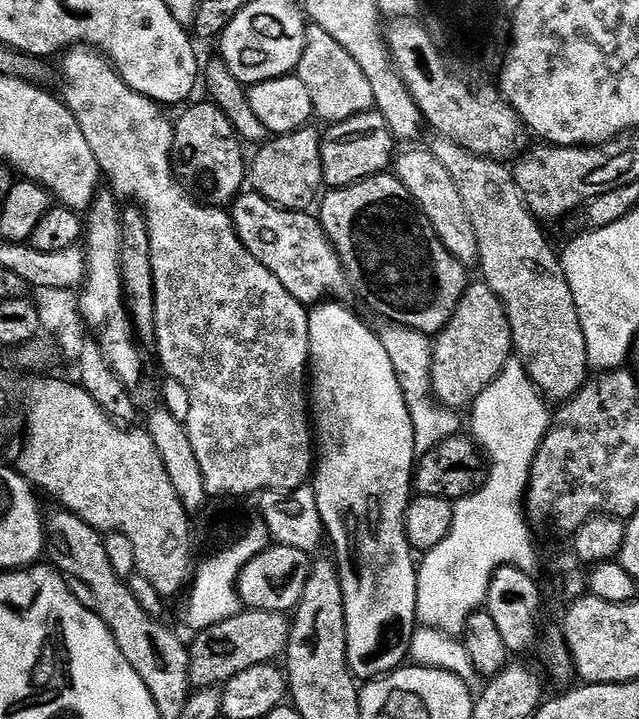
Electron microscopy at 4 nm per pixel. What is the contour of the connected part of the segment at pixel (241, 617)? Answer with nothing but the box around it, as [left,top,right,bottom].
[187,610,290,689]

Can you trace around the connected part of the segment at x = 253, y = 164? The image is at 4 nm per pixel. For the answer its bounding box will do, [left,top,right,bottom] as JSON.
[250,126,324,210]

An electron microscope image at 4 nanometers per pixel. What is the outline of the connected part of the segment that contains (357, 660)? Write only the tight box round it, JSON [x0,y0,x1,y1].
[308,302,416,682]

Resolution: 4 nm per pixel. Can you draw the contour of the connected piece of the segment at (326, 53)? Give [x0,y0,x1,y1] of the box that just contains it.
[295,27,378,126]

